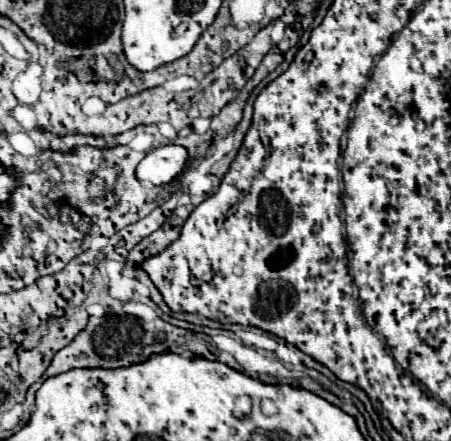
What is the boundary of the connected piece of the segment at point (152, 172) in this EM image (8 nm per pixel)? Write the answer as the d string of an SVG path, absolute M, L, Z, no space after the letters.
M164 145L152 149L138 165L136 177L154 185L166 185L174 181L188 161L188 153L180 145Z

